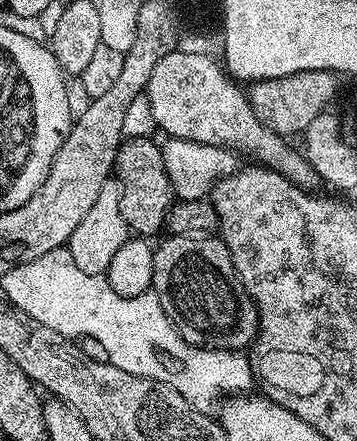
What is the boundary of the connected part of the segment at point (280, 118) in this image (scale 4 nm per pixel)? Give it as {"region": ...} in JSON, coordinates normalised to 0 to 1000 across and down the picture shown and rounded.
{"region":[[[854,159],[832,168],[739,172],[700,188],[686,222],[697,247],[754,295],[782,308],[852,297],[888,261],[908,256],[950,204],[952,170],[936,159]]]}

